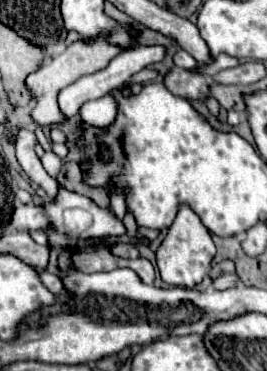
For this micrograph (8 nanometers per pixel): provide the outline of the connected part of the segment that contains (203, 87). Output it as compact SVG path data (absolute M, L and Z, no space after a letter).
M173 67L165 75L167 89L185 99L205 99L209 95L211 83L213 83L211 79L207 79L199 73L191 73L187 69L179 69L179 67Z

